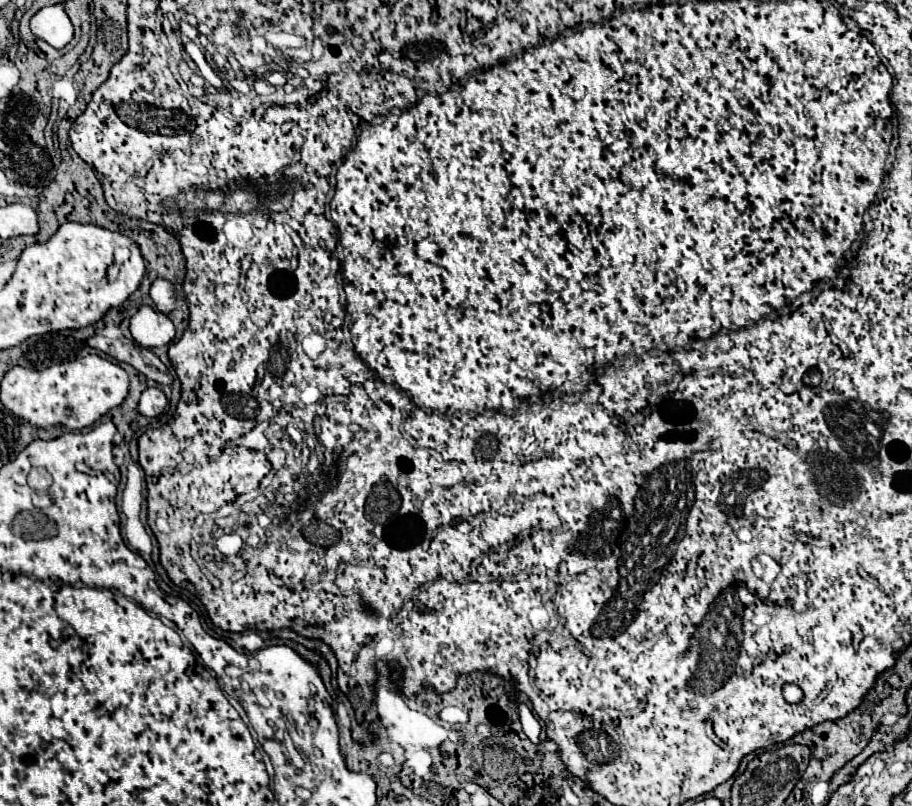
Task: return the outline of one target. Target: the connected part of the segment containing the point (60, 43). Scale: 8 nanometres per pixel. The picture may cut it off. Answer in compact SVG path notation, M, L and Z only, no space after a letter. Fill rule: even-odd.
M60 5L44 7L30 19L30 29L36 37L44 39L48 45L62 49L74 37L74 27L70 17Z

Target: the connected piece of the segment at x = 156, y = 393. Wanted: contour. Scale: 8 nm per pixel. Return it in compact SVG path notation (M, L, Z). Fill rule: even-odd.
M148 387L142 393L136 411L138 411L138 415L144 415L144 417L158 417L164 411L166 403L168 403L168 399L166 399L166 395L160 389Z

